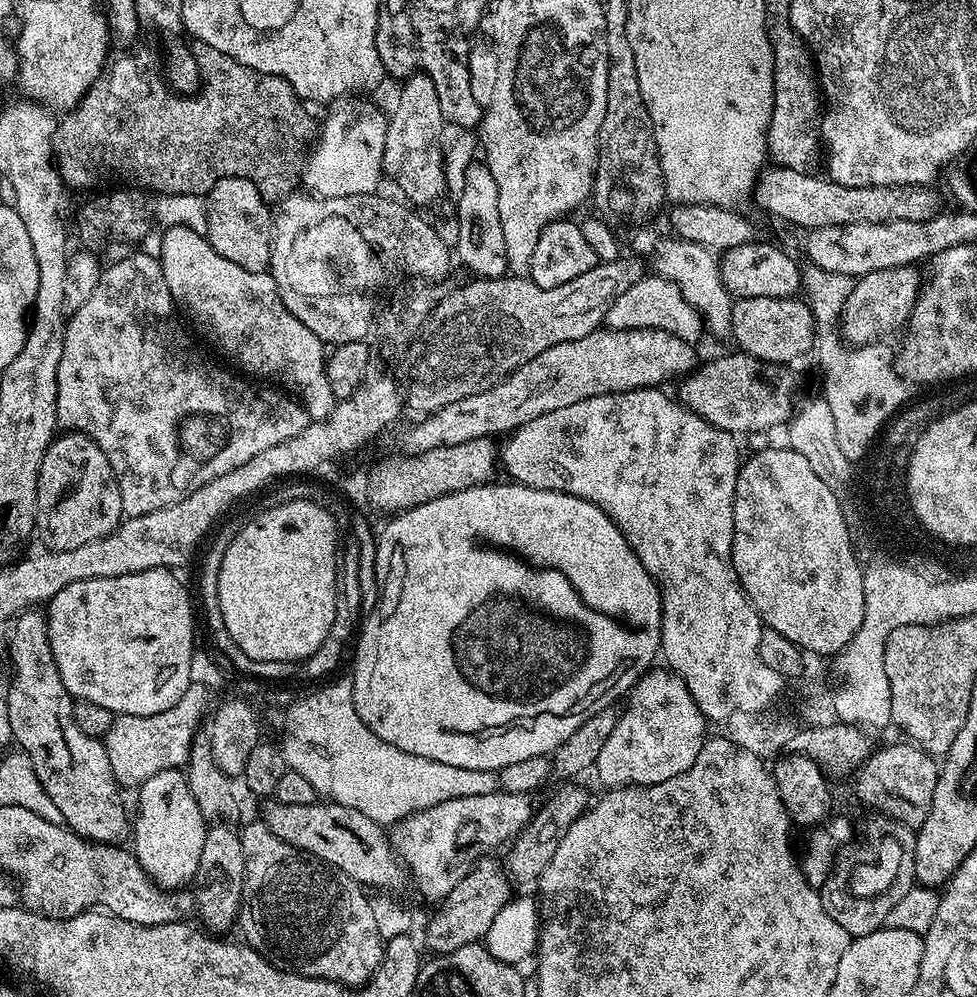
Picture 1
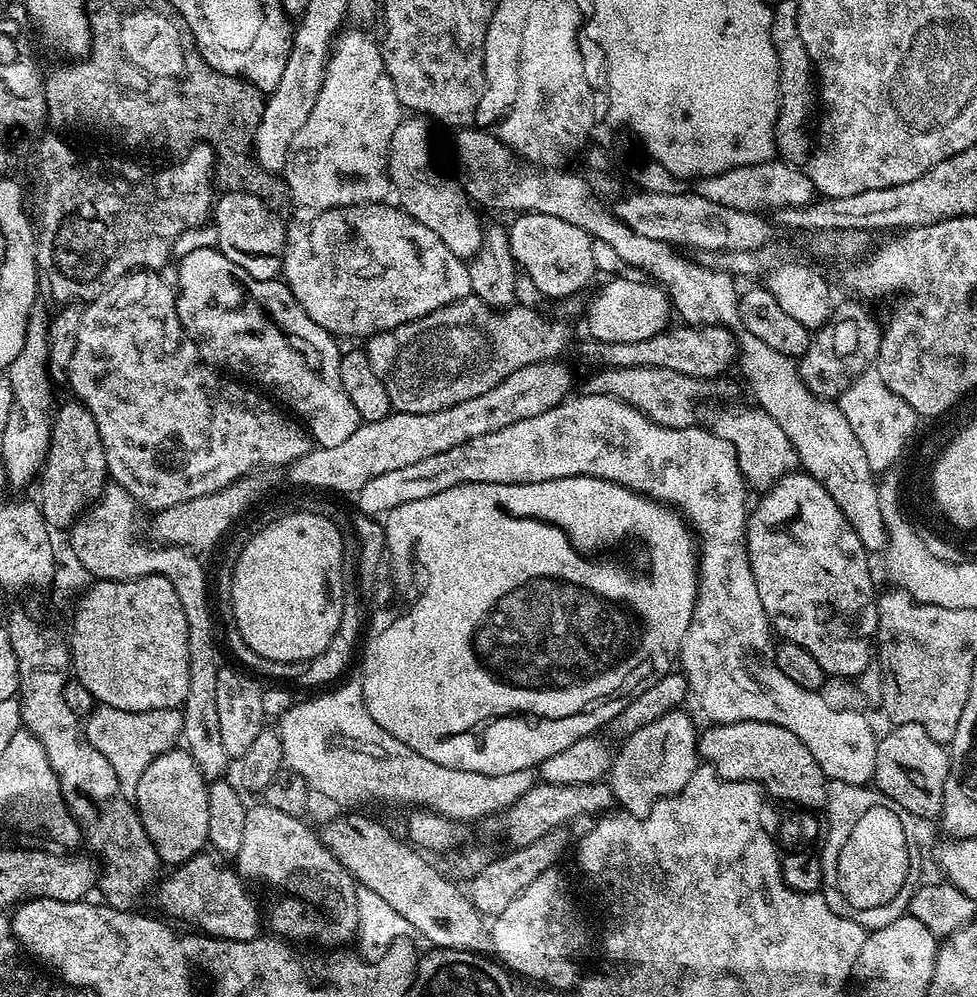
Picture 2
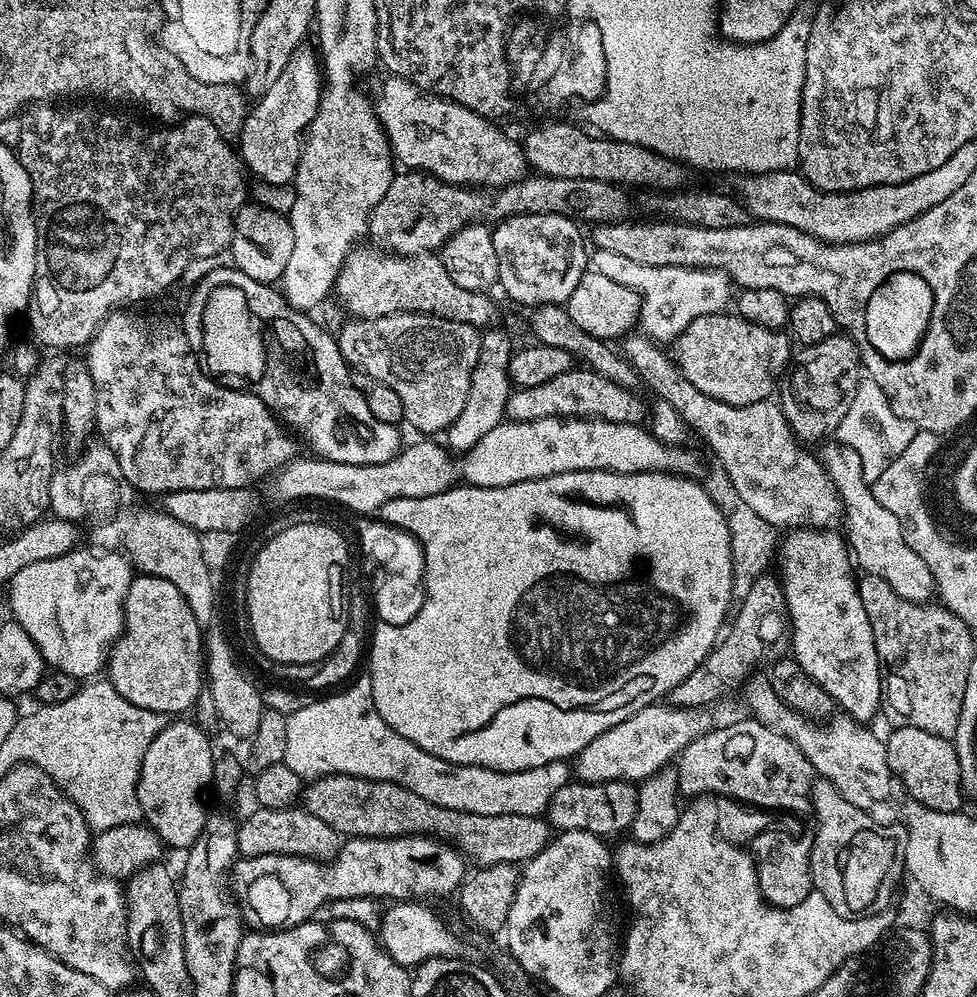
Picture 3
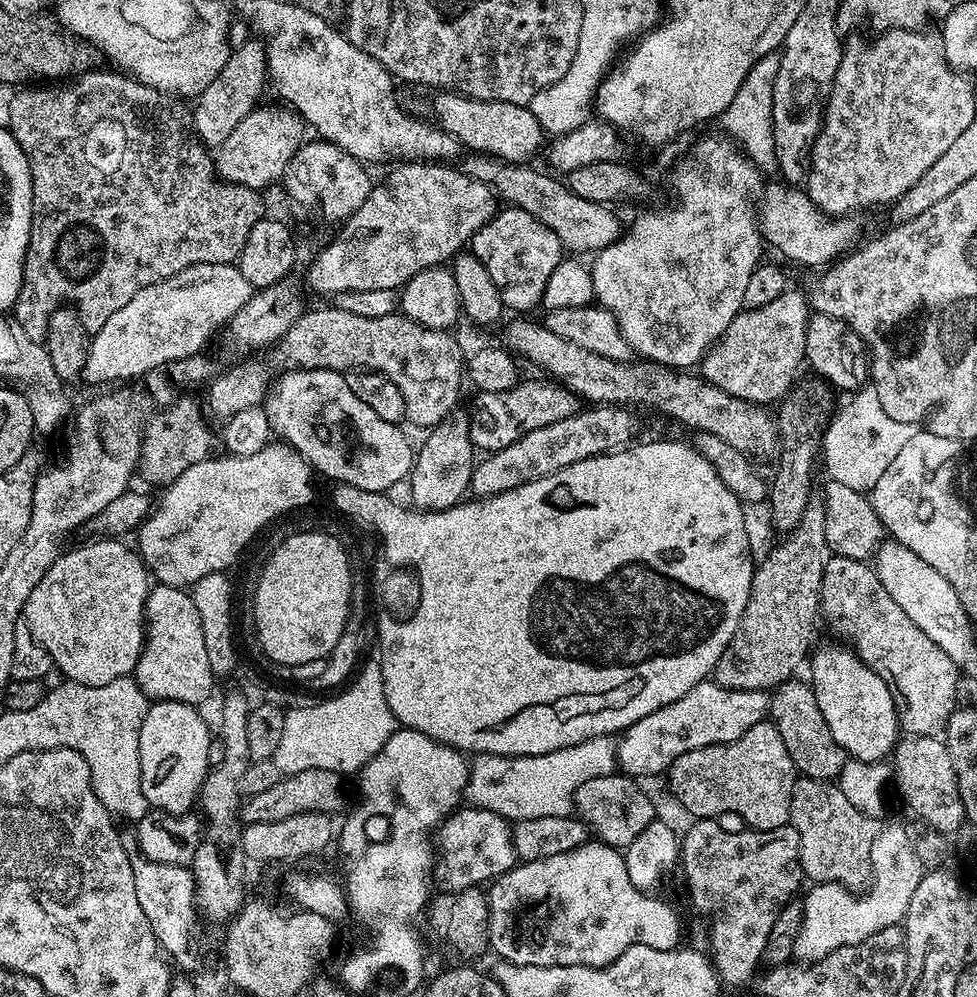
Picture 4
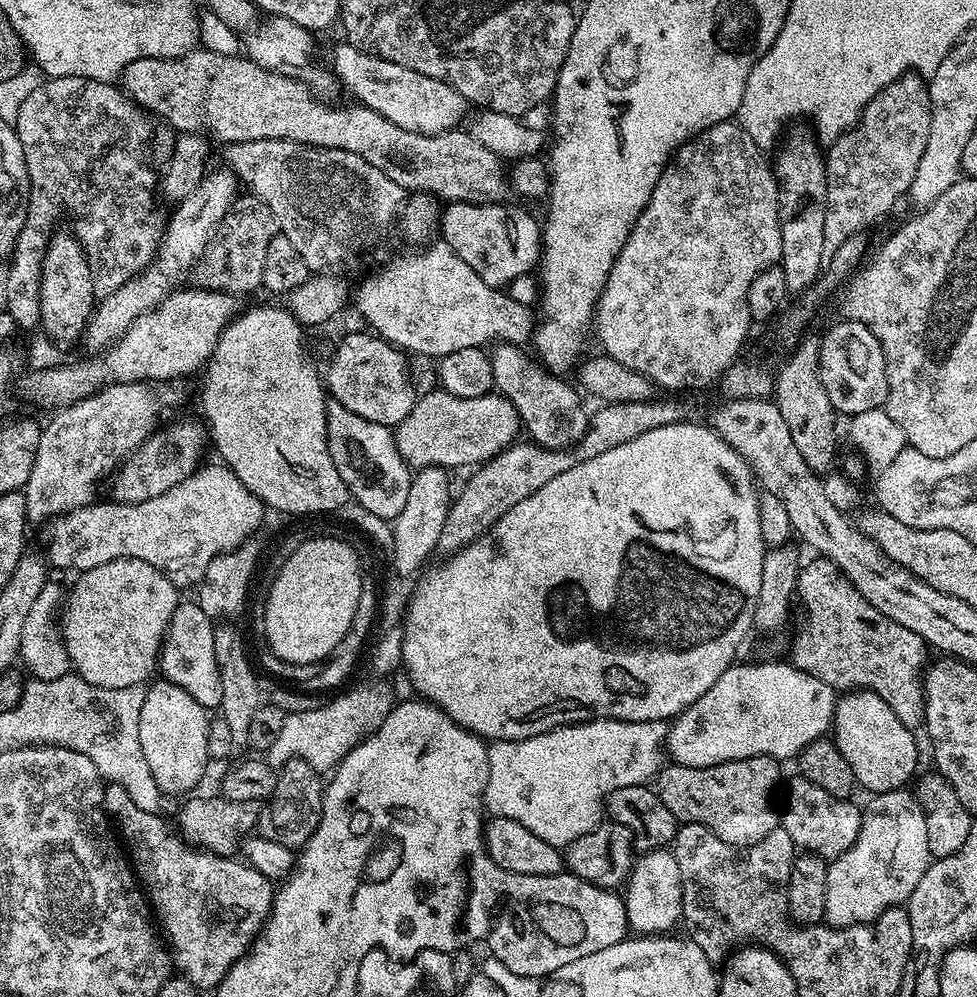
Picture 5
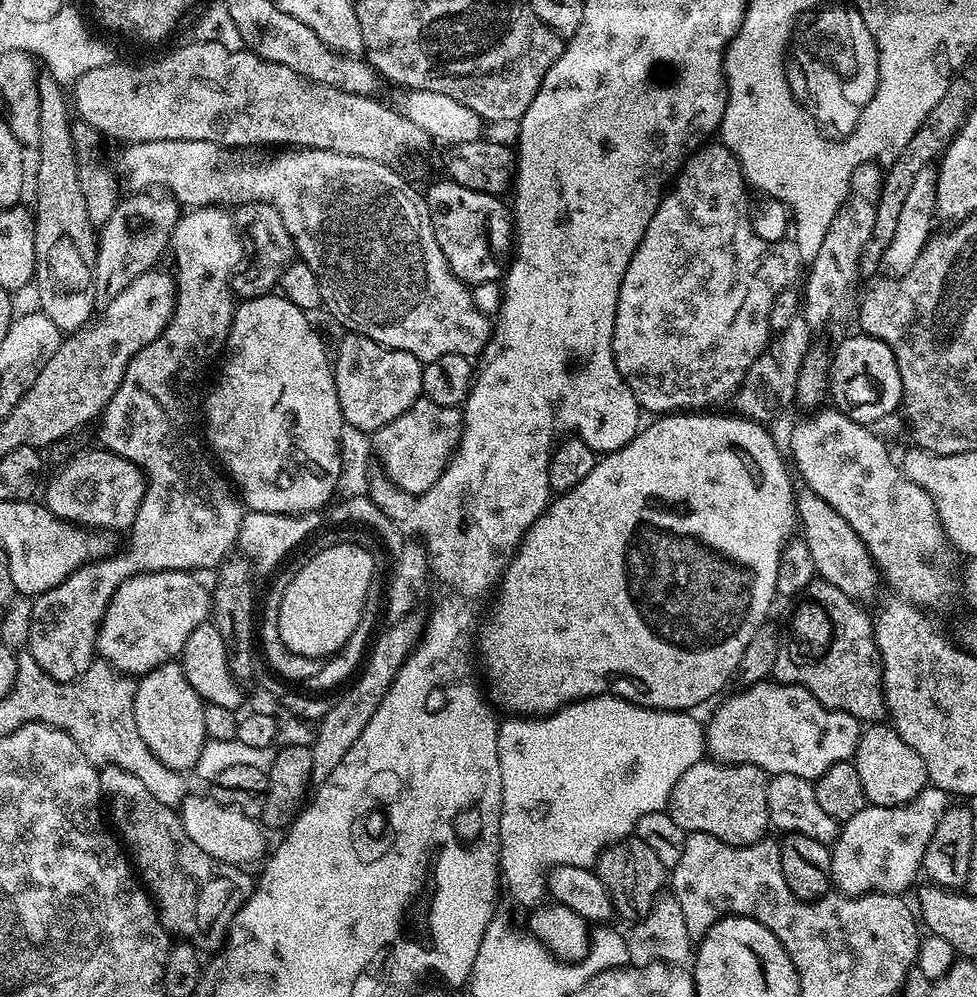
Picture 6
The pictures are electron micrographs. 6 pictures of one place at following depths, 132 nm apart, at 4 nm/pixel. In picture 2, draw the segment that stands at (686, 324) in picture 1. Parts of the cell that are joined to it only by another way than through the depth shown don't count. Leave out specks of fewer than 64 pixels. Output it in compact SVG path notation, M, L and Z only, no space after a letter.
M612 278L600 288L600 293L588 308L588 332L593 340L602 342L642 342L665 331L673 319L674 309L668 293L655 282L644 278L625 280Z

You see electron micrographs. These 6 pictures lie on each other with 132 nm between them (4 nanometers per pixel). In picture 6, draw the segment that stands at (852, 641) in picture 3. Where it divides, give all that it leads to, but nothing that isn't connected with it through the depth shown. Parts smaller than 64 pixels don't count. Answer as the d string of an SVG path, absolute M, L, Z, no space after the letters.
M872 722L860 733L854 763L858 778L862 778L865 801L891 804L913 800L929 783L928 771L918 755L887 723Z

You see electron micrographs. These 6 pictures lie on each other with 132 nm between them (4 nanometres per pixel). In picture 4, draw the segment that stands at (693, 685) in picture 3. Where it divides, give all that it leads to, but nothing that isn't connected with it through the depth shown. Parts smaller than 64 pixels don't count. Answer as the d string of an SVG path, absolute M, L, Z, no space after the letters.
M814 486L796 529L781 539L784 541L773 543L755 565L746 610L742 610L734 638L730 638L722 658L718 658L715 683L730 690L771 690L777 684L793 679L799 673L796 671L800 663L809 659L813 647L812 631L820 616L820 587L826 559L825 526L824 488Z

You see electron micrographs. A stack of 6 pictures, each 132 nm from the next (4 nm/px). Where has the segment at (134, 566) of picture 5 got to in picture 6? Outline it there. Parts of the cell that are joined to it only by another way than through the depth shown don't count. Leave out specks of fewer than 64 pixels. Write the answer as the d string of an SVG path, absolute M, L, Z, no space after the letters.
M139 572L137 576L130 577L126 582L122 582L122 586L118 586L118 590L114 594L114 598L108 604L108 609L104 615L104 621L100 624L100 633L96 635L96 651L101 661L112 665L118 672L123 672L133 678L139 677L145 672L149 672L152 668L158 667L160 664L167 664L173 658L179 657L183 651L186 638L190 638L190 634L199 624L205 623L209 619L210 613L214 607L213 597L195 580L192 572Z

